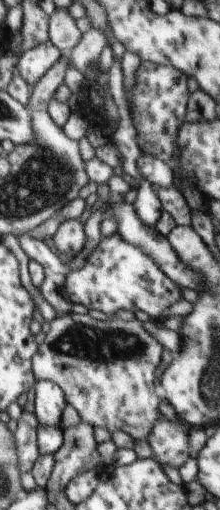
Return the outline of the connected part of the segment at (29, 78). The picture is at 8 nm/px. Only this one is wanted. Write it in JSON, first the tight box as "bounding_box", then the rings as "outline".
{"bounding_box":[17,40,61,87],"outline":[[[48,40],[25,51],[17,63],[17,70],[32,87],[61,57],[61,51]]]}

